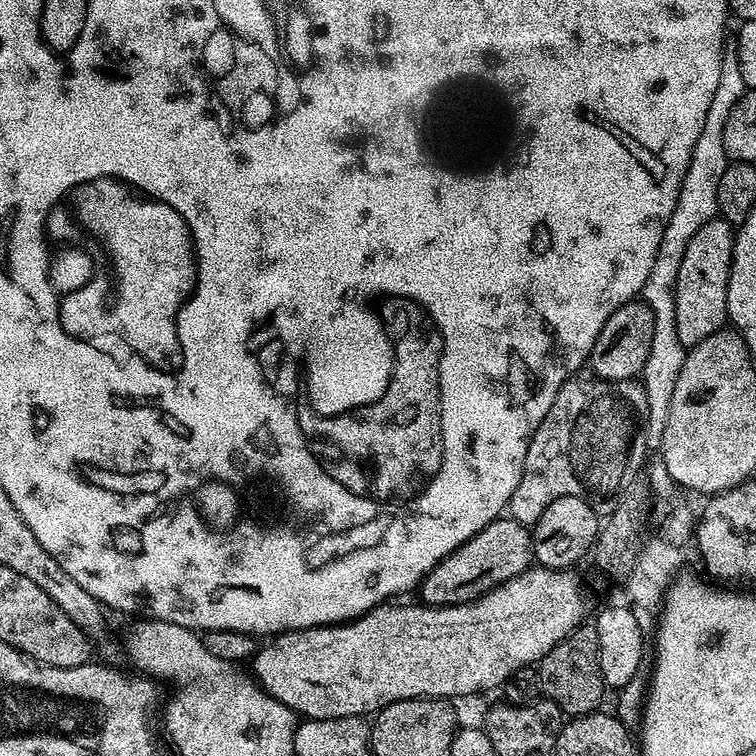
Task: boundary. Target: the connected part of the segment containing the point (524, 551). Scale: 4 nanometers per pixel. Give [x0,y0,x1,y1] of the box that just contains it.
[418,518,533,606]

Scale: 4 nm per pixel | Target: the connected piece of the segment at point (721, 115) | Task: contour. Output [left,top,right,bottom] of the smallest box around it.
[654,47,745,266]

